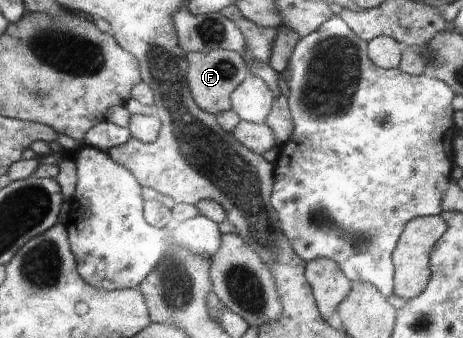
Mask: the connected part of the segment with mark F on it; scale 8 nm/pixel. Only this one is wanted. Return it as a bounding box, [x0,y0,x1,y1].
[185,49,250,115]

